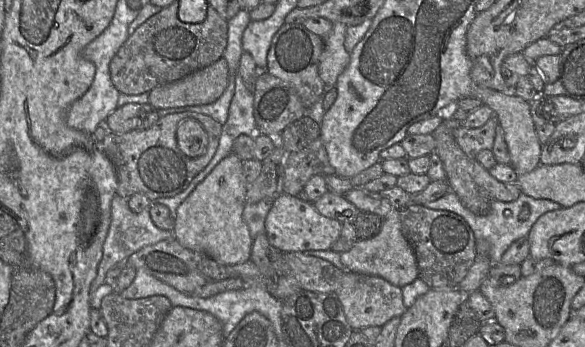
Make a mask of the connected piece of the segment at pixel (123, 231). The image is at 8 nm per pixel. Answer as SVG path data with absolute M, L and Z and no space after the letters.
M116 195L112 201L111 223L110 223L109 231L102 246L103 259L99 266L96 279L93 281L91 285L91 294L94 292L93 298L97 298L95 297L95 292L100 286L104 284L105 276L109 269L119 264L125 264L129 256L139 251L143 247L148 246L148 245L153 245L162 240L168 240L168 239L175 239L173 236L173 232L164 231L156 227L156 225L153 223L150 217L150 213L148 209L145 209L139 213L134 213L128 207L128 200L124 197Z

